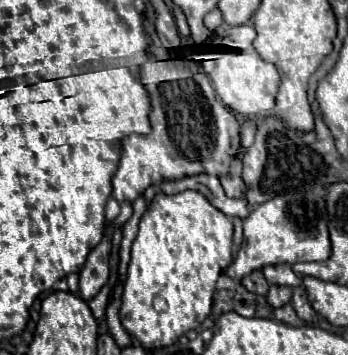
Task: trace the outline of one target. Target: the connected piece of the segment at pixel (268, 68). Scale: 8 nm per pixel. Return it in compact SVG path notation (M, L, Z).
M228 27L228 29L234 29L234 31L226 31L226 33L236 35L234 45L238 45L238 47L228 47L228 51L224 51L222 57L218 57L218 61L214 61L216 67L212 71L208 71L216 93L220 95L224 105L228 105L232 111L236 111L240 115L258 115L258 113L272 111L278 83L280 83L278 69L272 63L266 63L254 51L254 47L250 43L250 39L254 37L252 27Z

